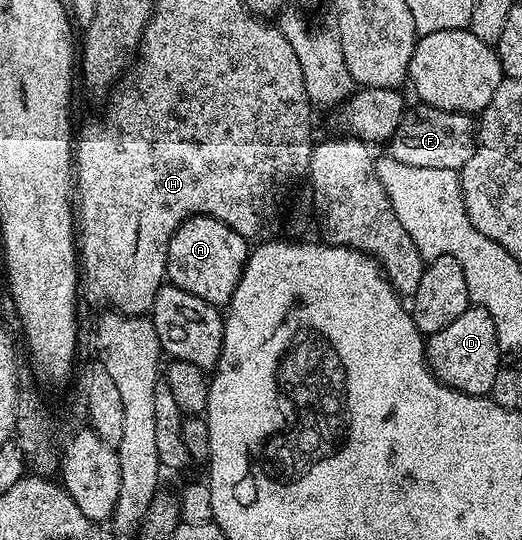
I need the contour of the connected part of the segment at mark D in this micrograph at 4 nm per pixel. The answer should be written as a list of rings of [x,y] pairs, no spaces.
[[[472,305],[450,327],[431,334],[426,341],[428,367],[443,385],[448,385],[460,393],[469,393],[475,397],[491,394],[494,387],[494,375],[498,375],[502,360],[502,350],[490,319],[490,311],[480,305]]]

